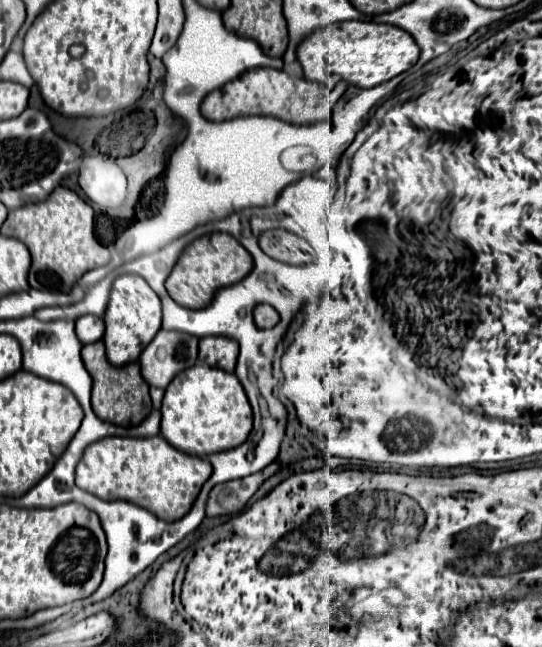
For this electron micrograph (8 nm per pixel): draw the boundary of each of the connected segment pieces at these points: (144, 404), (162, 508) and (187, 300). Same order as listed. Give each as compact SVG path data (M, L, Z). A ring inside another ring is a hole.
M103 341L83 345L81 357L85 363L85 369L93 377L93 411L103 421L109 421L113 425L121 427L137 427L149 413L151 413L151 397L149 397L149 385L141 377L139 363L129 363L123 367L115 367L105 357L105 345Z
M161 435L145 439L105 437L85 449L77 465L75 483L99 499L125 499L171 523L189 513L209 475L211 463L207 459L175 449Z
M211 233L195 239L183 251L175 269L167 277L165 287L171 299L175 299L179 305L189 309L201 309L211 303L217 289L241 281L251 269L253 257L245 247L241 247L241 243L235 237L231 237L229 233Z

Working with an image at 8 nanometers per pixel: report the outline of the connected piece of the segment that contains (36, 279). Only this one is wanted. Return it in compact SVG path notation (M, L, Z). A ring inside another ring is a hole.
M61 185L45 201L9 213L7 221L1 225L1 233L23 241L31 251L33 263L29 269L29 285L33 289L69 293L89 269L95 269L97 263L99 267L109 263L109 251L95 239L93 215L93 209L75 191Z

